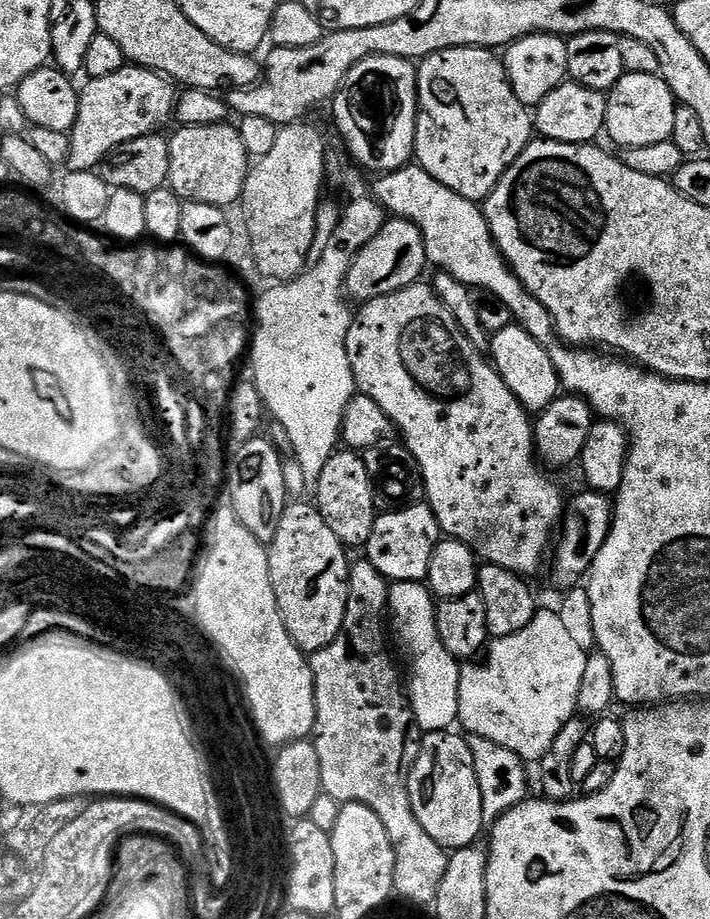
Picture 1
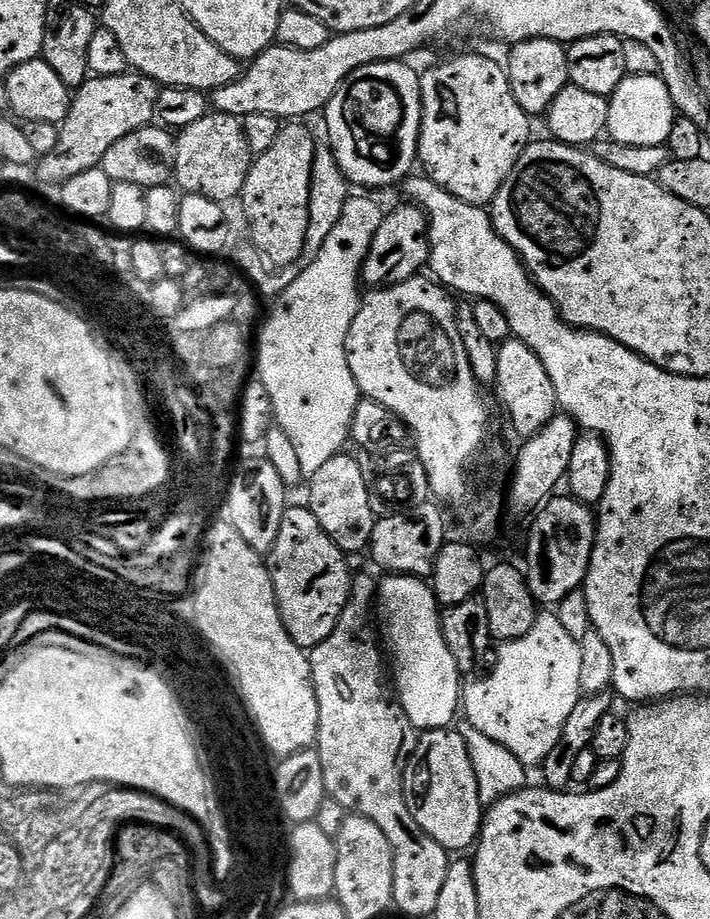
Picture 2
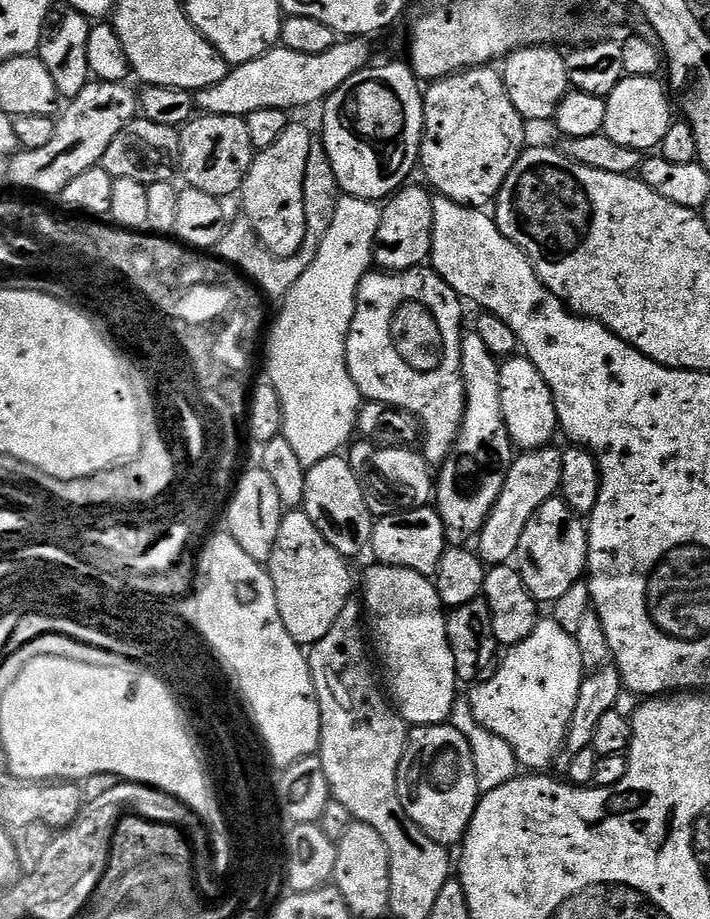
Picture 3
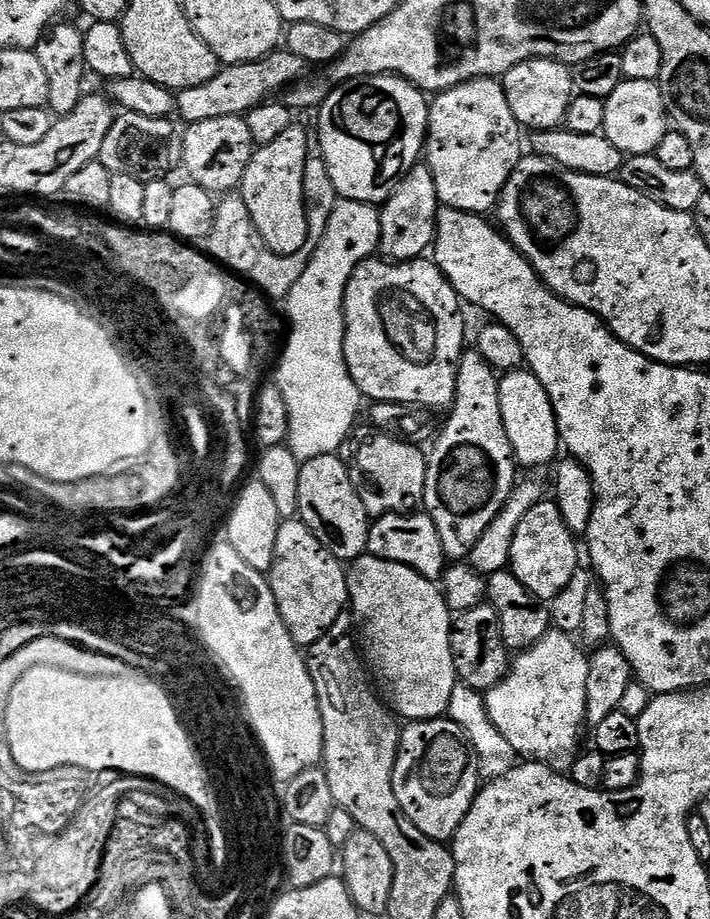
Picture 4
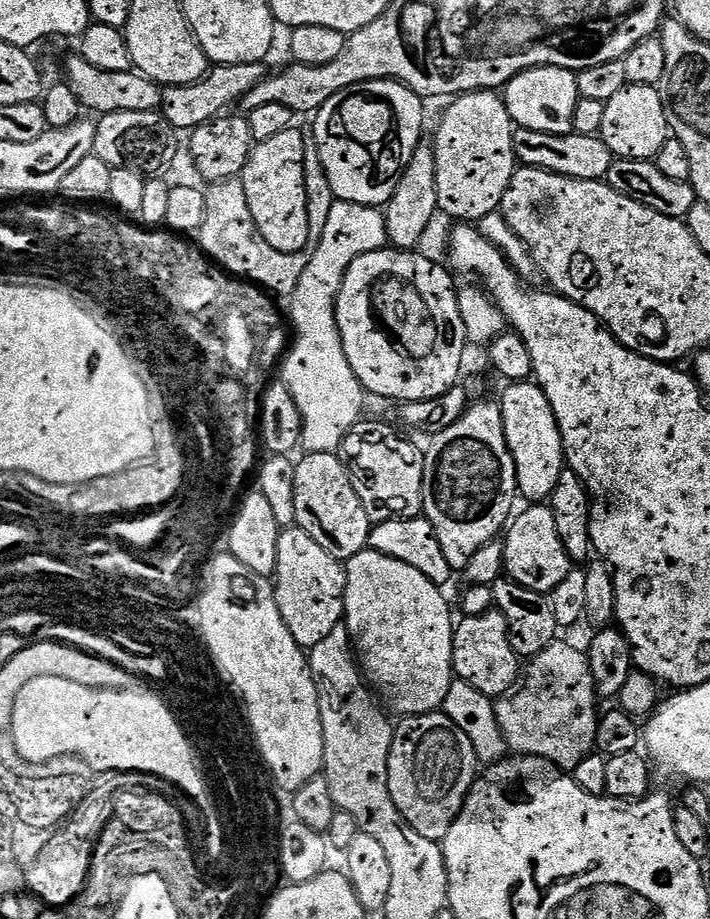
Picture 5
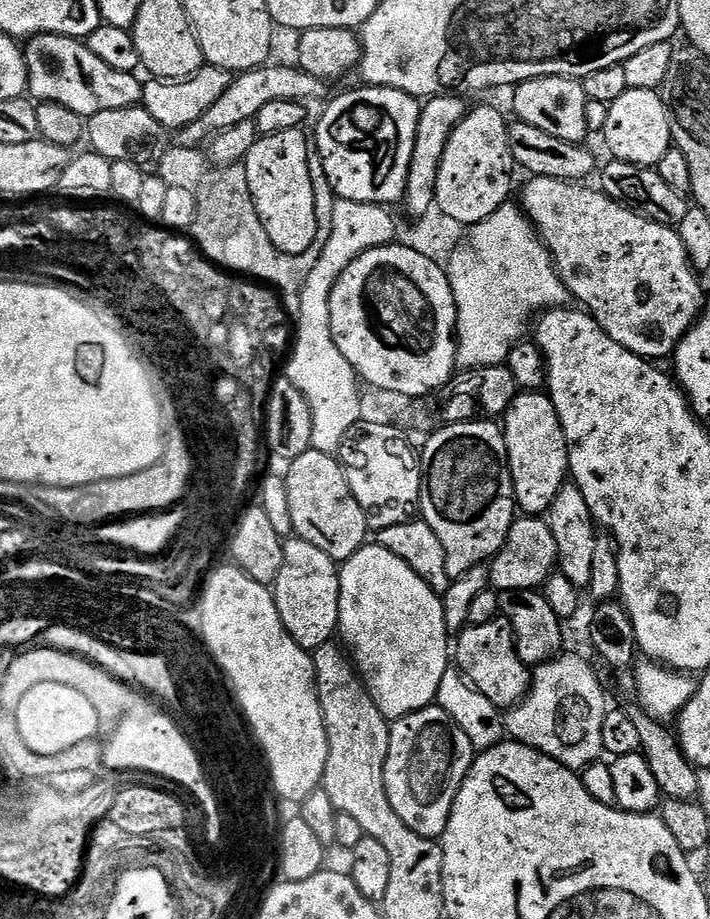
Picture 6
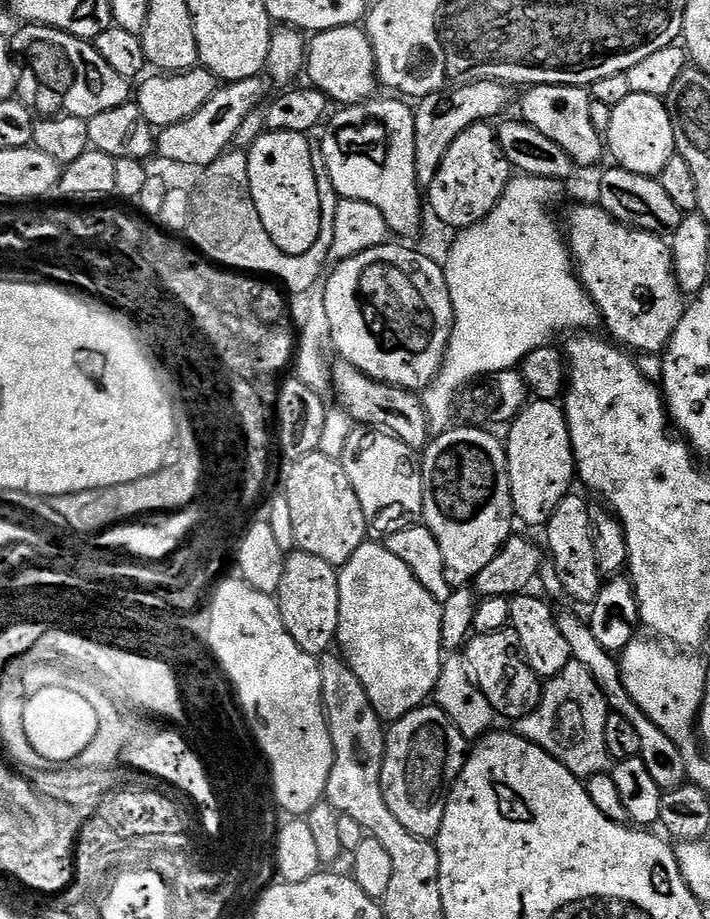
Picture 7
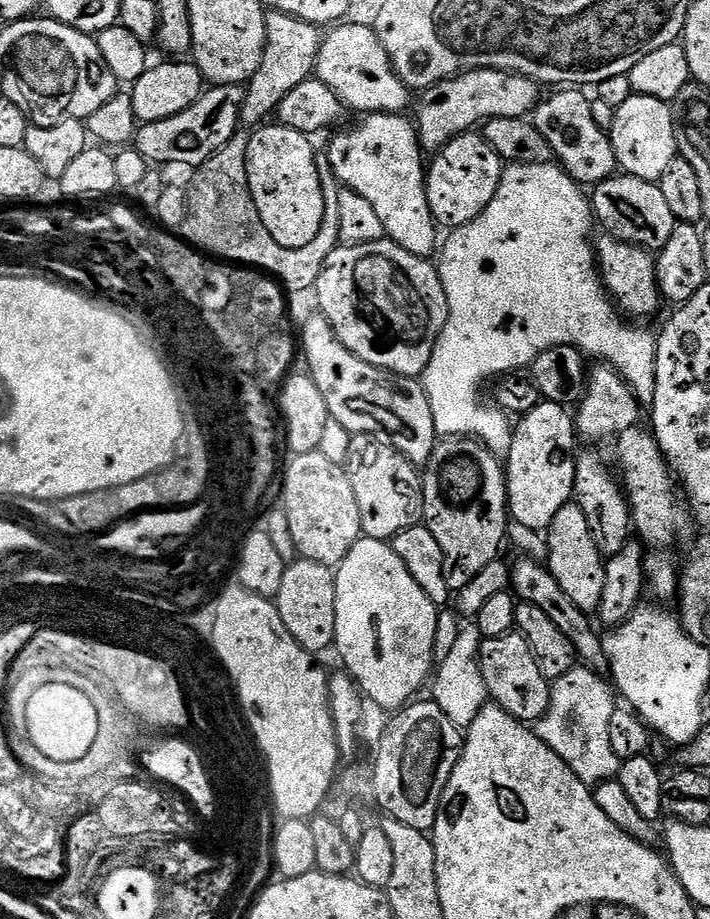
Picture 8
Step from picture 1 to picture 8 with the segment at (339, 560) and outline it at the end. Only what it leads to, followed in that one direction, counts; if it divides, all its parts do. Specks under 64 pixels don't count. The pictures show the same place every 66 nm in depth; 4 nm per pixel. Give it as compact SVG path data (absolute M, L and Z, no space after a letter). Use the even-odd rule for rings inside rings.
M297 558L282 574L282 586L274 603L286 630L307 652L319 654L336 642L336 574L313 560Z

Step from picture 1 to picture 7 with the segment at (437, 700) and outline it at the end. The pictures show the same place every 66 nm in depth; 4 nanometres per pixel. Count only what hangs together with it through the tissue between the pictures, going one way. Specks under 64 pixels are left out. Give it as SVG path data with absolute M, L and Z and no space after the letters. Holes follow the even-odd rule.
M365 542L356 551L344 567L339 569L340 613L336 644L341 648L342 659L352 673L360 679L374 710L381 721L401 720L415 708L421 707L424 700L433 695L440 677L440 669L446 659L444 633L446 617L442 611L441 601L435 600L427 590L414 578L410 566L402 562L383 543Z

